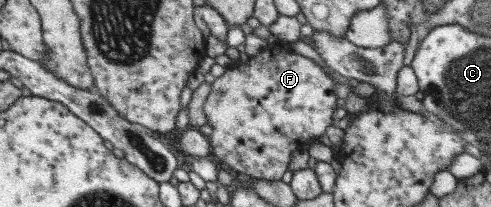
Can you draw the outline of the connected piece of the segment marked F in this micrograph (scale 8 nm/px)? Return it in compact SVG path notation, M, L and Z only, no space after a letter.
M276 41L273 43L266 43L255 56L248 57L246 62L239 64L239 62L229 65L222 75L215 77L214 82L210 85L210 93L206 96L203 105L203 112L206 116L206 123L210 125L212 132L207 136L209 144L211 145L210 153L219 159L221 165L229 171L236 173L244 173L253 179L264 179L268 181L280 180L284 171L287 170L287 163L290 155L294 155L294 151L307 151L310 144L315 143L317 139L324 136L326 127L332 125L332 113L337 108L336 95L334 94L334 83L326 71L320 65L316 64L309 58L294 54L291 51L288 43L283 41Z

